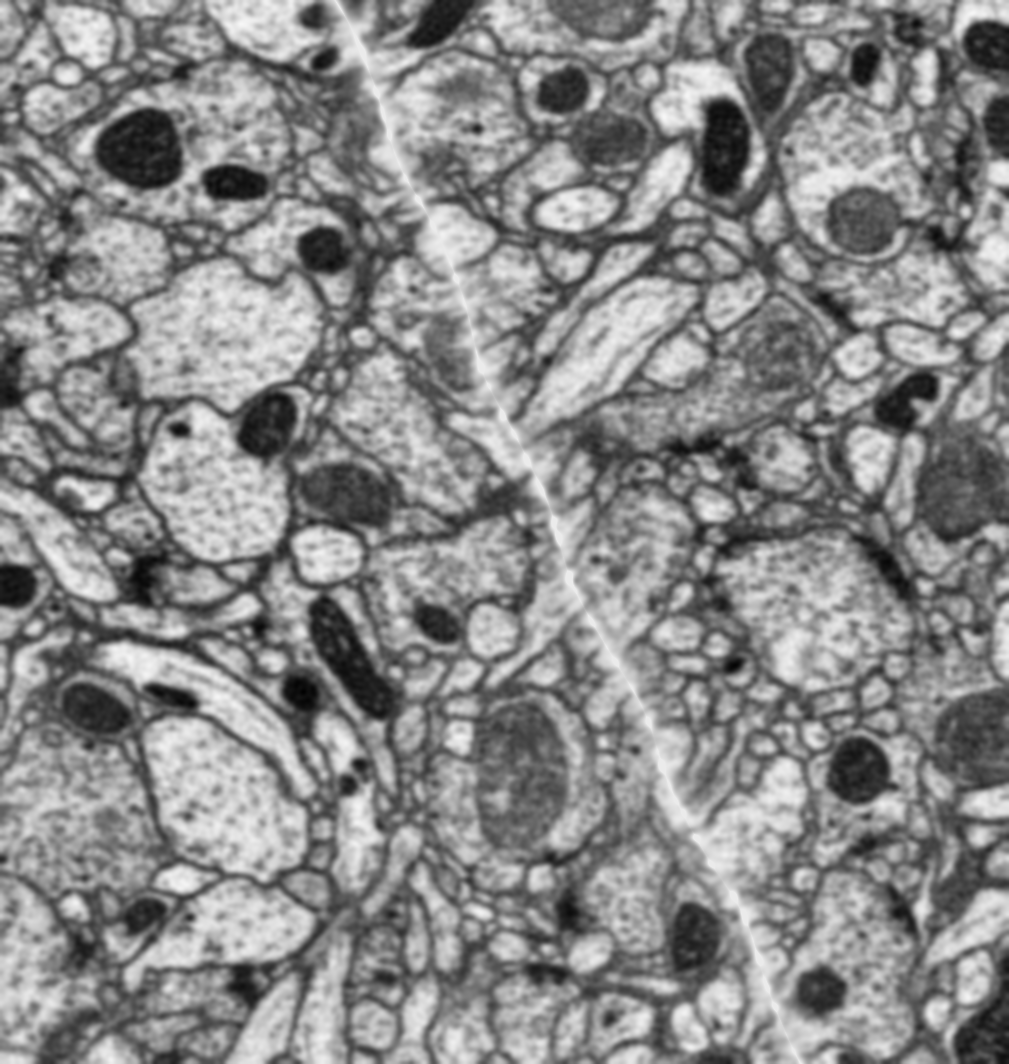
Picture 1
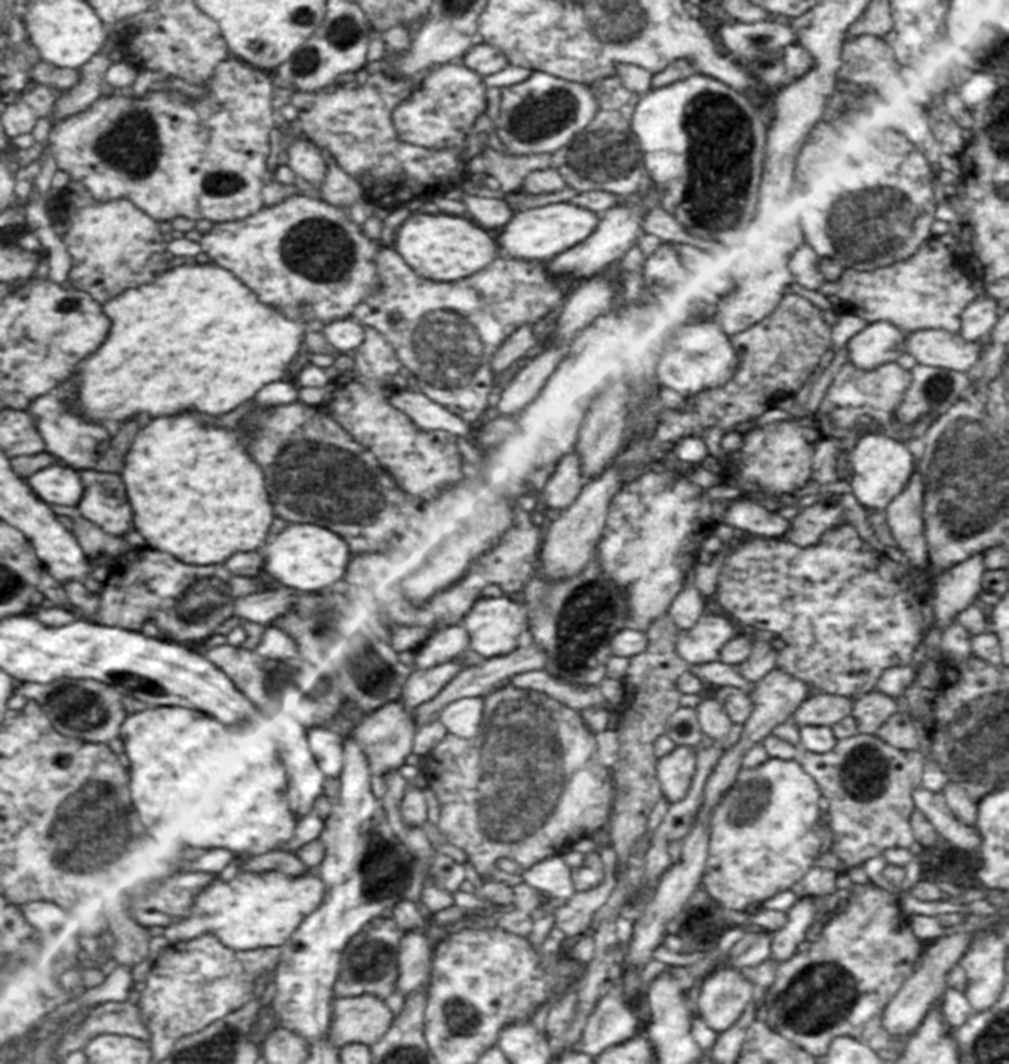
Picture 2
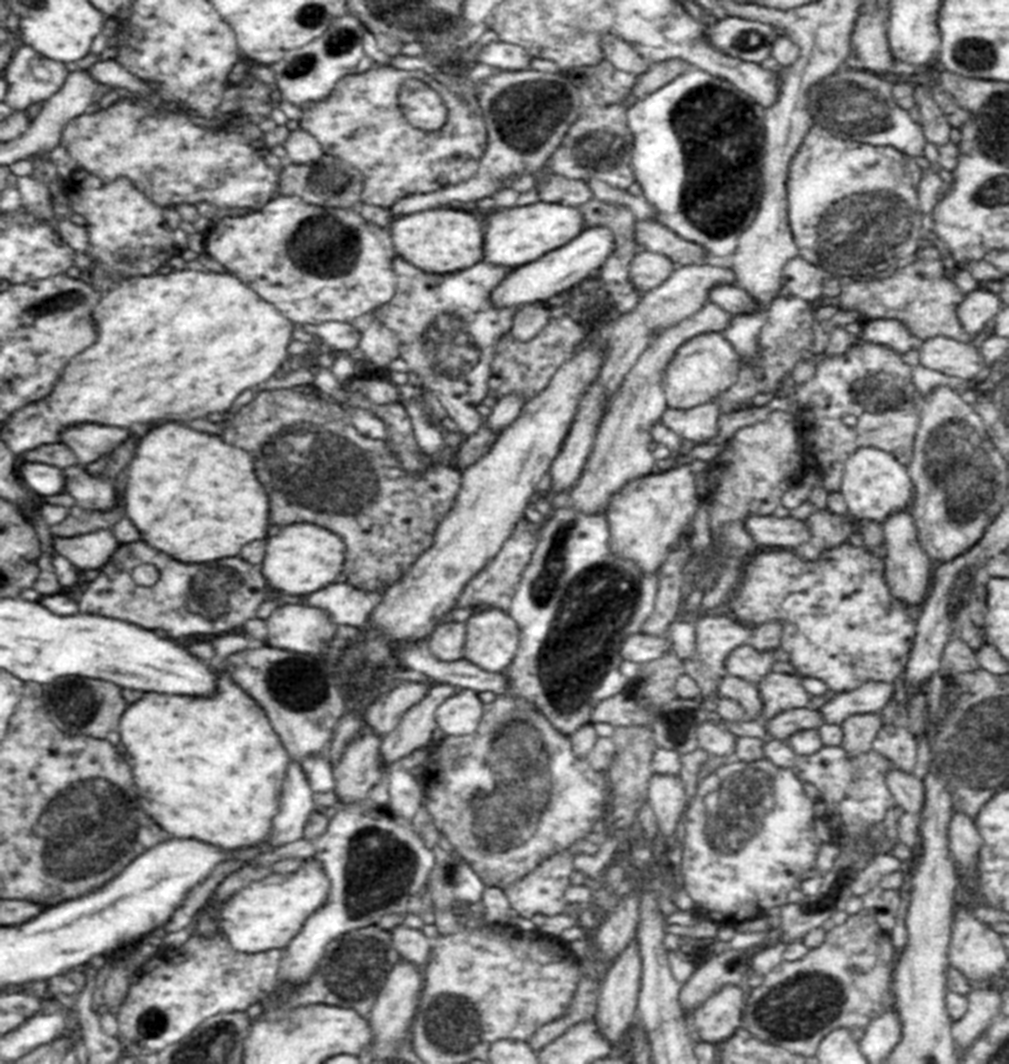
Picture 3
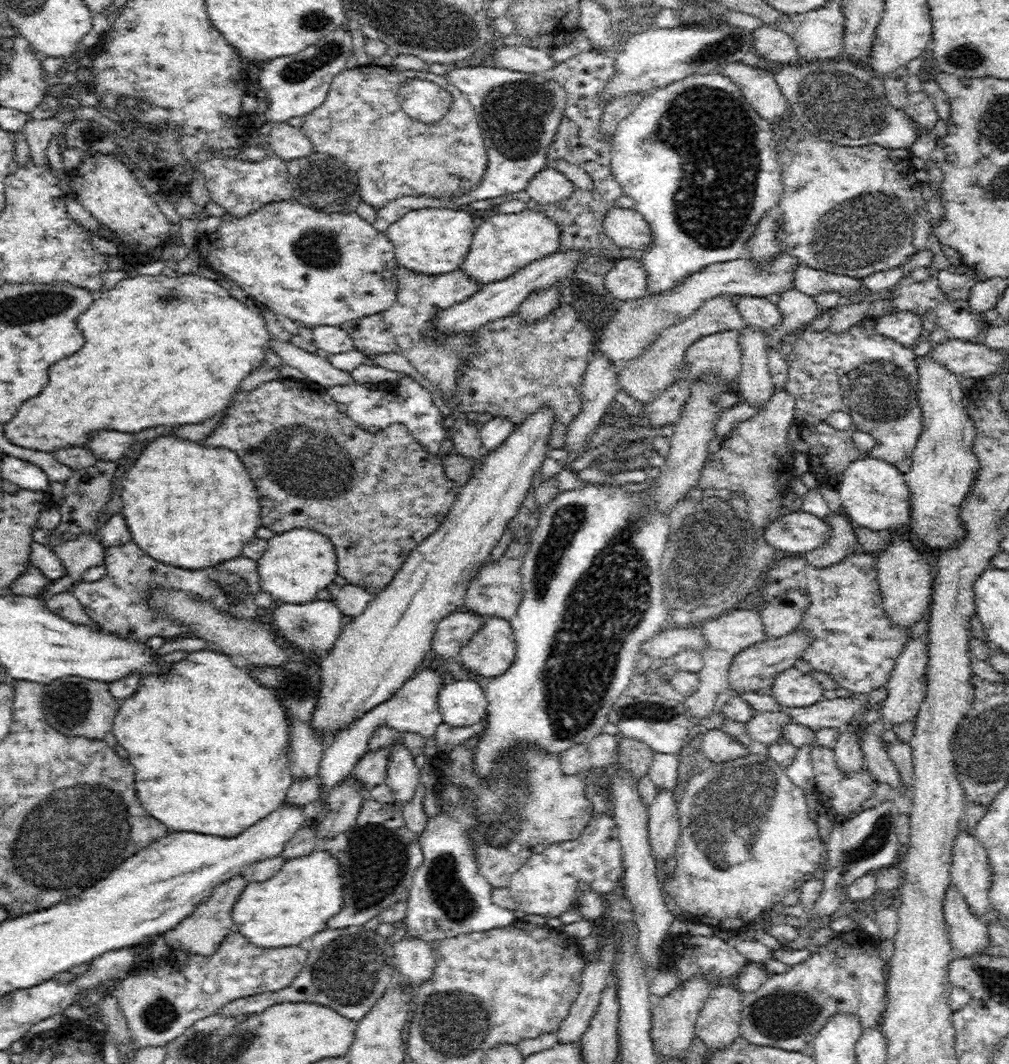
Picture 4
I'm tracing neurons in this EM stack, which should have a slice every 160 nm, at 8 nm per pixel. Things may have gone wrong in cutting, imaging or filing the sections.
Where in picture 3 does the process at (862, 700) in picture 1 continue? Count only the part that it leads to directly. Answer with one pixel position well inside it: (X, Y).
(860, 731)

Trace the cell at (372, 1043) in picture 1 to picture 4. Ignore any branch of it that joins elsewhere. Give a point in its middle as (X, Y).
(274, 1048)

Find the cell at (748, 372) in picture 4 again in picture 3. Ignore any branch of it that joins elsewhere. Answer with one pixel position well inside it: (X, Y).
(823, 29)

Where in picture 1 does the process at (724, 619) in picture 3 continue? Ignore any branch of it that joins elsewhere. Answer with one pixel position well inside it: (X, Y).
(675, 633)

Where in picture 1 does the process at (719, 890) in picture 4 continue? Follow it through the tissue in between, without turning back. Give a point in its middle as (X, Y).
(755, 834)

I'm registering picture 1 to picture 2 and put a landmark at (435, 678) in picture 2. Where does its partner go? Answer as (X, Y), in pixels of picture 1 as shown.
(433, 693)

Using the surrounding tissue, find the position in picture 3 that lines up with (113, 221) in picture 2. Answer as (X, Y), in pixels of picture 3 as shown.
(119, 215)

